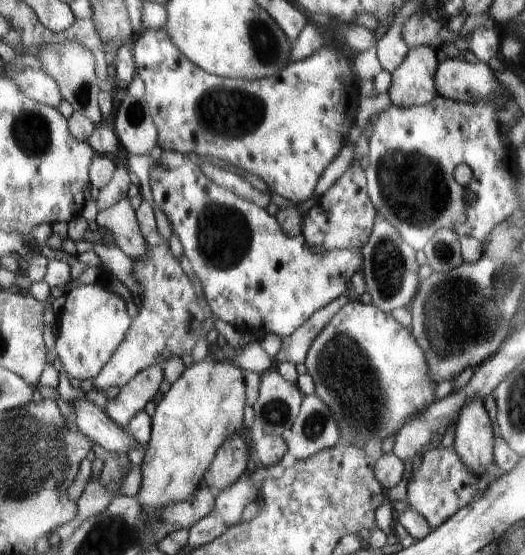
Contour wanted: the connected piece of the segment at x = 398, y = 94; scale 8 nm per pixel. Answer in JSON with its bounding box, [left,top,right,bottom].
[389,46,437,107]

